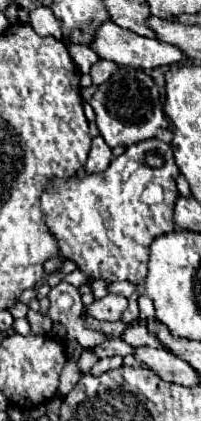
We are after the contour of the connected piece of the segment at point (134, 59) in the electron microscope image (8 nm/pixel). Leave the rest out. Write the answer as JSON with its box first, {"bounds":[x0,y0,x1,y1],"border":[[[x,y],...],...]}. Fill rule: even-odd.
{"bounds":[89,21,185,69],"border":[[[105,21],[95,29],[95,37],[93,37],[89,47],[101,59],[109,59],[109,61],[115,61],[117,65],[129,65],[129,67],[135,67],[135,69],[153,69],[153,67],[159,67],[159,65],[173,65],[173,63],[179,63],[179,61],[185,59],[185,55],[177,47],[173,47],[169,43],[163,43],[159,39],[141,37],[133,31],[121,29],[113,21]]]}

